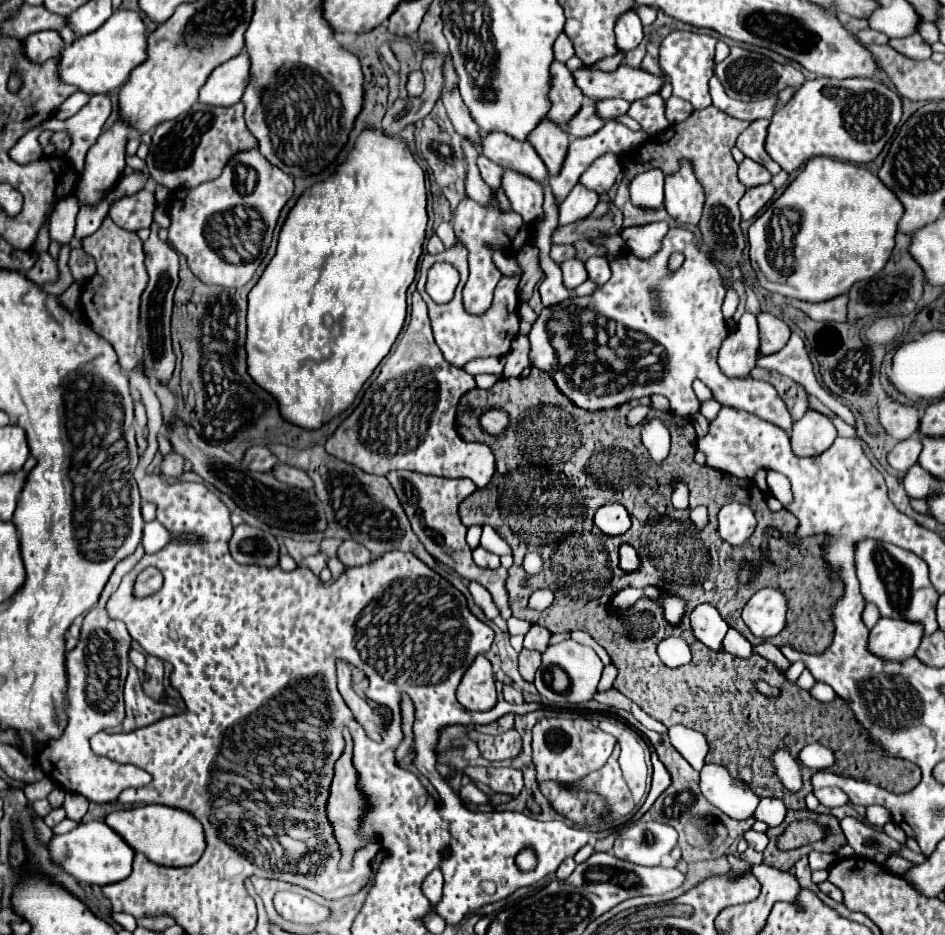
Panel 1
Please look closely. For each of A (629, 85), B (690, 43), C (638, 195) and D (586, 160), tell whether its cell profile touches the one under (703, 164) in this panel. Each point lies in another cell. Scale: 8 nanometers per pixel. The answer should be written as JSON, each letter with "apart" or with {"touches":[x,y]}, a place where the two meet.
{"A":"apart","B":{"touches":[703,108]},"C":{"touches":[647,171]},"D":{"touches":[636,148]}}

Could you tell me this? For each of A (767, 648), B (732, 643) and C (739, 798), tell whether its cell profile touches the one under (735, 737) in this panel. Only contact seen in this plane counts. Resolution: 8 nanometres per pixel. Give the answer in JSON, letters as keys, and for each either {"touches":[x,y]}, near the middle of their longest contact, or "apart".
{"A":{"touches":[769,661]},"B":{"touches":[742,634]},"C":{"touches":[734,777]}}

